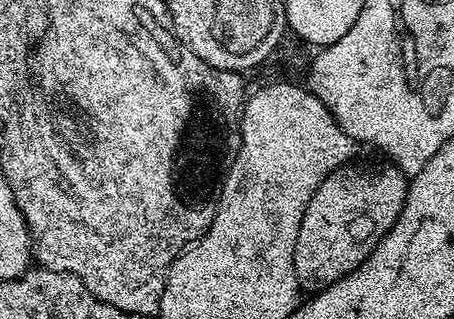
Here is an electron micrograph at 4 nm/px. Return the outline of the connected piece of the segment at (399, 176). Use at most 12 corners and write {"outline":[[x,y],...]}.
{"outline":[[346,164],[315,188],[295,240],[302,291],[383,240],[407,200],[398,166]]}

